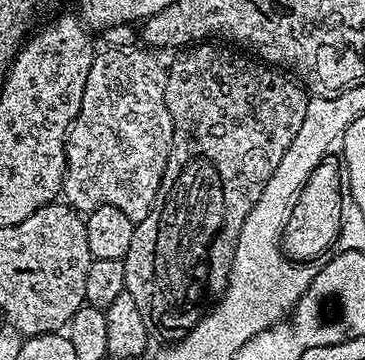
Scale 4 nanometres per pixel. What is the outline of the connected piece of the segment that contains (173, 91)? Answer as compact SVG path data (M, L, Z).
M203 41L197 45L191 45L175 55L178 56L171 63L168 63L166 88L164 89L164 101L168 105L168 113L172 117L172 125L174 126L172 129L172 145L168 153L168 165L164 169L162 184L148 217L144 217L144 221L134 224L132 245L128 245L128 253L125 259L122 260L122 264L124 265L124 281L126 282L125 291L132 293L132 298L140 309L140 317L144 317L147 327L155 332L179 331L178 333L185 333L199 319L203 318L204 308L207 304L217 300L220 293L225 291L240 229L244 225L248 213L252 213L256 201L260 201L260 197L264 193L264 185L268 185L272 173L276 173L276 165L280 165L288 145L292 145L292 141L304 121L308 99L303 88L293 78L283 74L281 70L275 69L257 58L247 57L229 46L219 45L214 41Z

